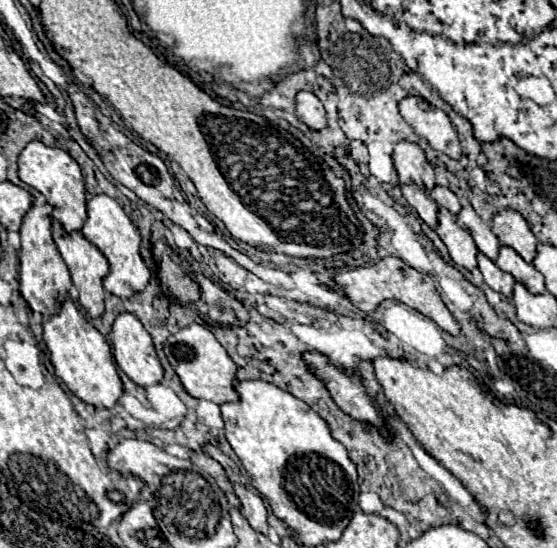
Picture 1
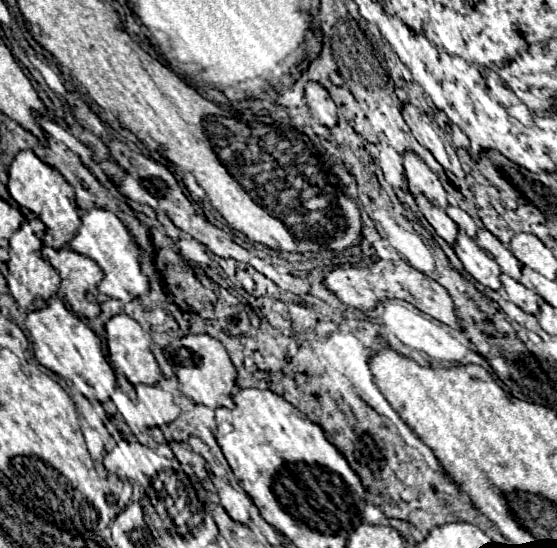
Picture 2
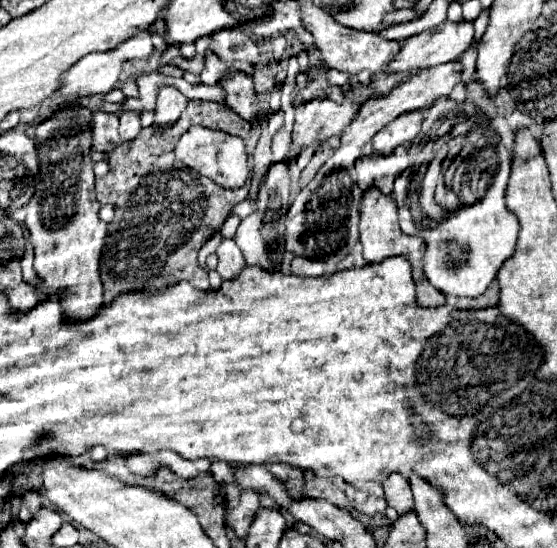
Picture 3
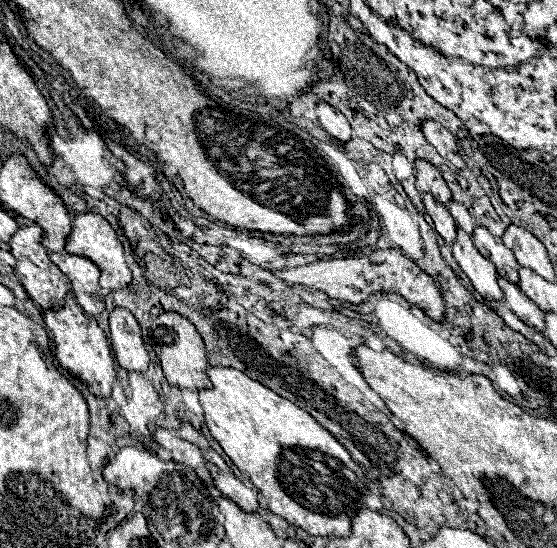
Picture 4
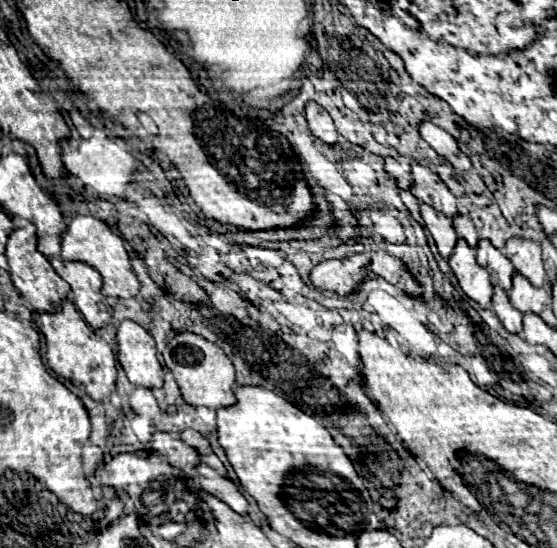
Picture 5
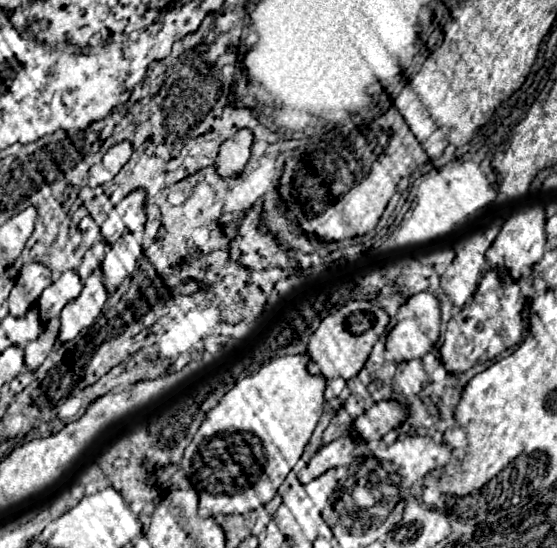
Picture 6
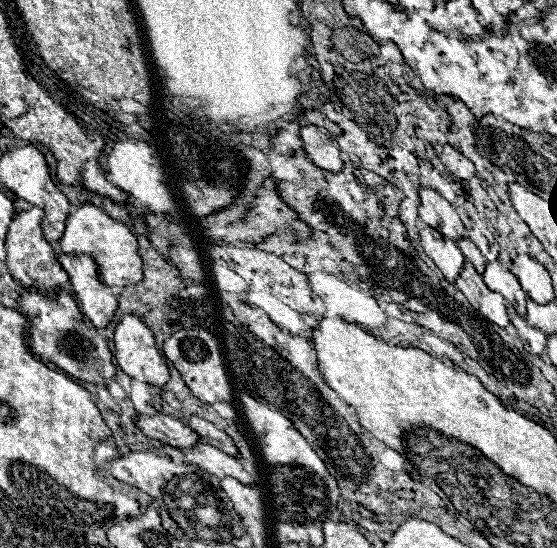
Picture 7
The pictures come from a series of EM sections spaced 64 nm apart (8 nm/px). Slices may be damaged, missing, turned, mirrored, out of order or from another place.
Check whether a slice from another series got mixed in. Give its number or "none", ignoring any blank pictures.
3

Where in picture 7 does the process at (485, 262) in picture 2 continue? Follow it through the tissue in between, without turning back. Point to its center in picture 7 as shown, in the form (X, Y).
(490, 304)

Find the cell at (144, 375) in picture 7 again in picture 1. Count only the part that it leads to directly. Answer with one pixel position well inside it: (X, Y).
(135, 353)

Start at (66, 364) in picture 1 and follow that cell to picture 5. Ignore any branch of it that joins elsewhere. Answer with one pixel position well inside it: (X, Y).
(73, 350)

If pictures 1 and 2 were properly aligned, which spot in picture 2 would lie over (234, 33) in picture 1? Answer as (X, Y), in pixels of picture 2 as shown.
(241, 35)

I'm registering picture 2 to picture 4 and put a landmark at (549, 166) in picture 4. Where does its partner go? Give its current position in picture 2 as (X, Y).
(556, 181)

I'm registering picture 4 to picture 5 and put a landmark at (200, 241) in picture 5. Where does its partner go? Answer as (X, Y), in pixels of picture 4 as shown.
(184, 231)

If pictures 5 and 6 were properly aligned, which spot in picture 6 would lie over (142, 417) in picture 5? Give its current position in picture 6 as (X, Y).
(403, 391)

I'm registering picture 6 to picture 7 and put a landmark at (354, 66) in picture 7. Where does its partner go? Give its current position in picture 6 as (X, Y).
(195, 77)

